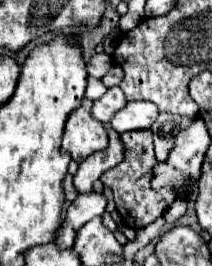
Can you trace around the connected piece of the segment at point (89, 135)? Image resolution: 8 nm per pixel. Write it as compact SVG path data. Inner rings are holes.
M84 97L82 105L76 111L72 111L72 115L66 121L62 151L70 153L70 157L76 163L82 163L88 155L92 155L94 151L100 151L108 145L104 125L100 121L92 119L90 109L92 109L92 101Z

